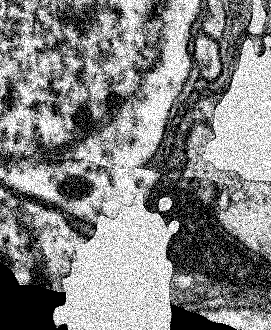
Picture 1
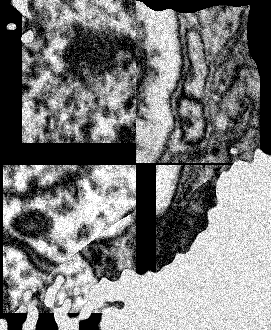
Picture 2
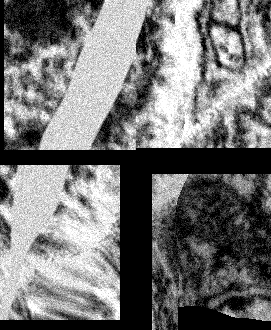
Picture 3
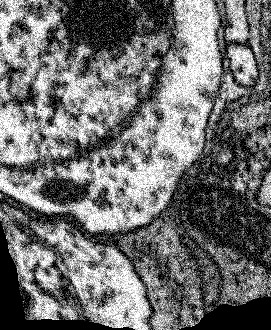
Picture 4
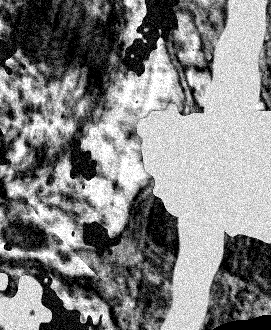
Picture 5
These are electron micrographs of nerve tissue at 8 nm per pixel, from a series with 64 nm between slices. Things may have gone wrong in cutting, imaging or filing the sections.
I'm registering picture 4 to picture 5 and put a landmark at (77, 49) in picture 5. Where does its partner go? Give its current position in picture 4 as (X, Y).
(119, 31)

